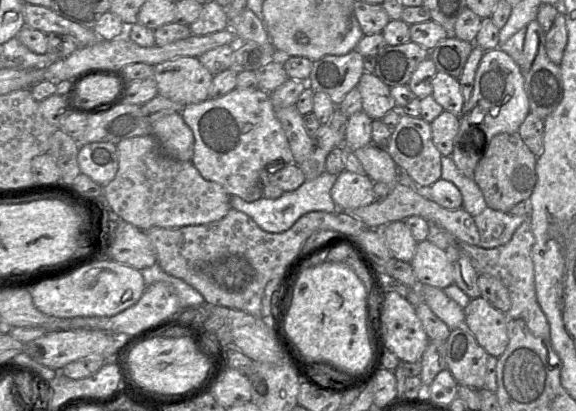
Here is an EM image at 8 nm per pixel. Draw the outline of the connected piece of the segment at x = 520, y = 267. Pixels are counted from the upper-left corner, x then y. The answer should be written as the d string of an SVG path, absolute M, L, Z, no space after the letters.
M529 218L518 227L508 243L495 248L484 249L480 246L460 241L454 236L451 236L451 238L453 240L451 245L456 245L461 252L461 256L466 256L469 259L478 275L491 275L499 279L508 289L511 299L511 308L507 313L508 318L522 320L533 335L550 341L549 323L536 297L534 263L532 259L534 235Z

